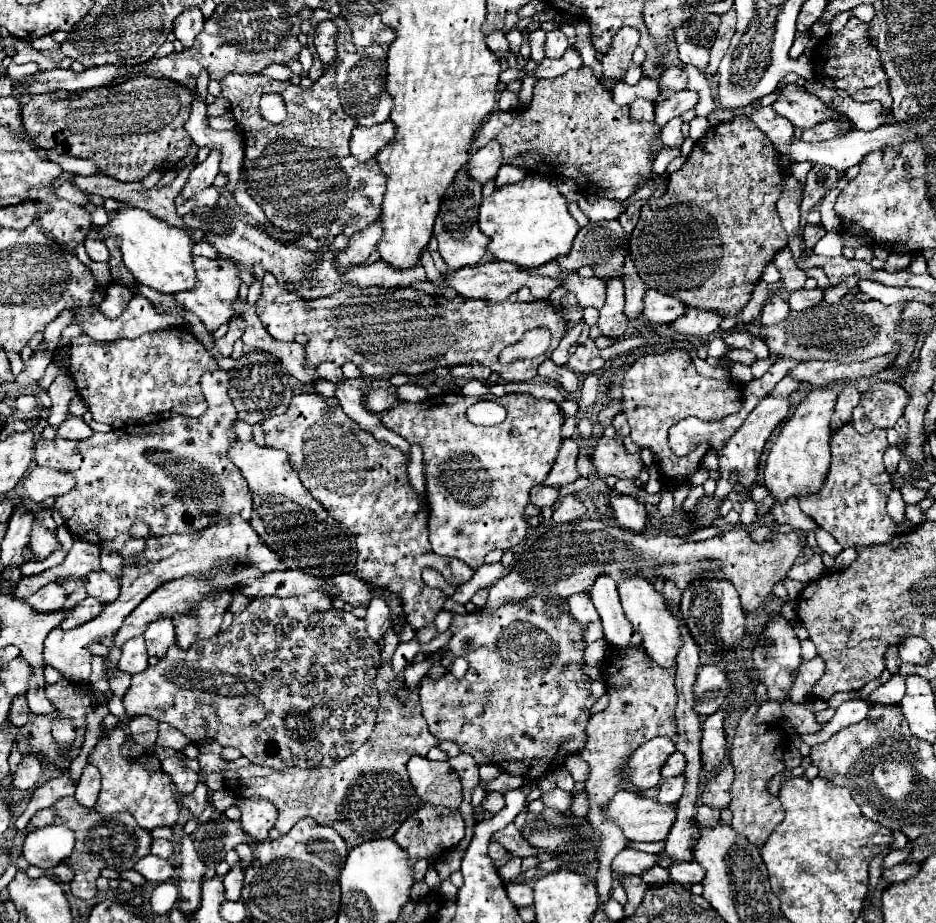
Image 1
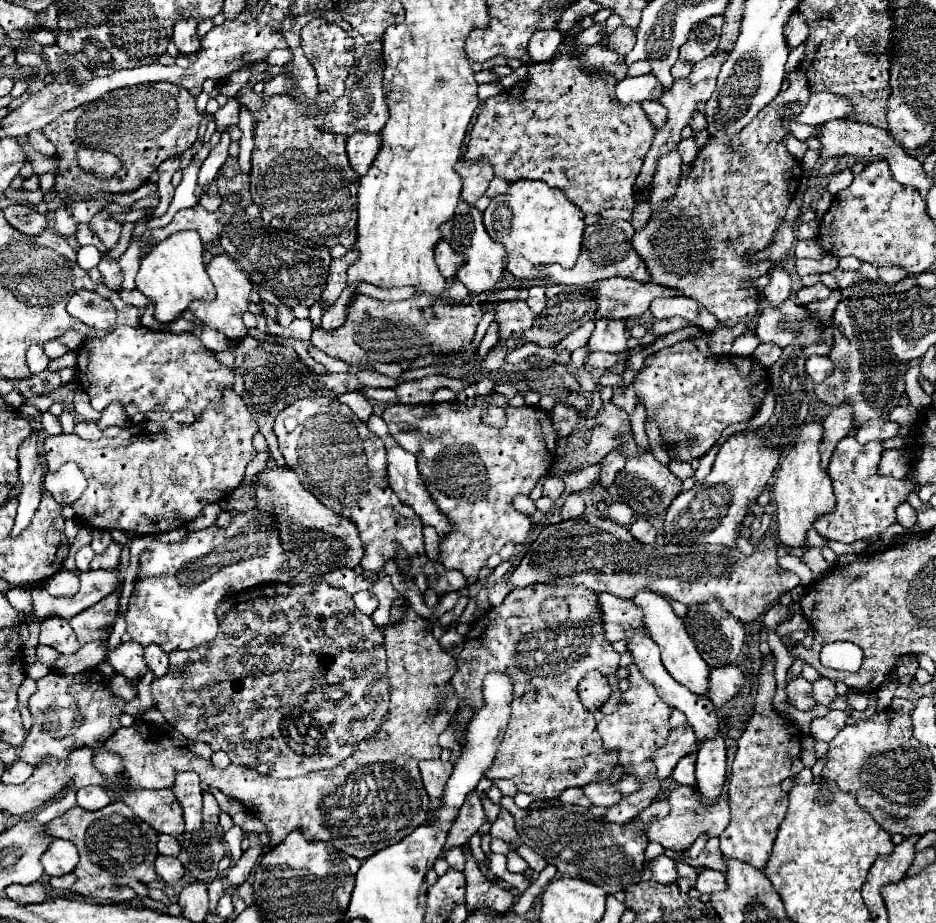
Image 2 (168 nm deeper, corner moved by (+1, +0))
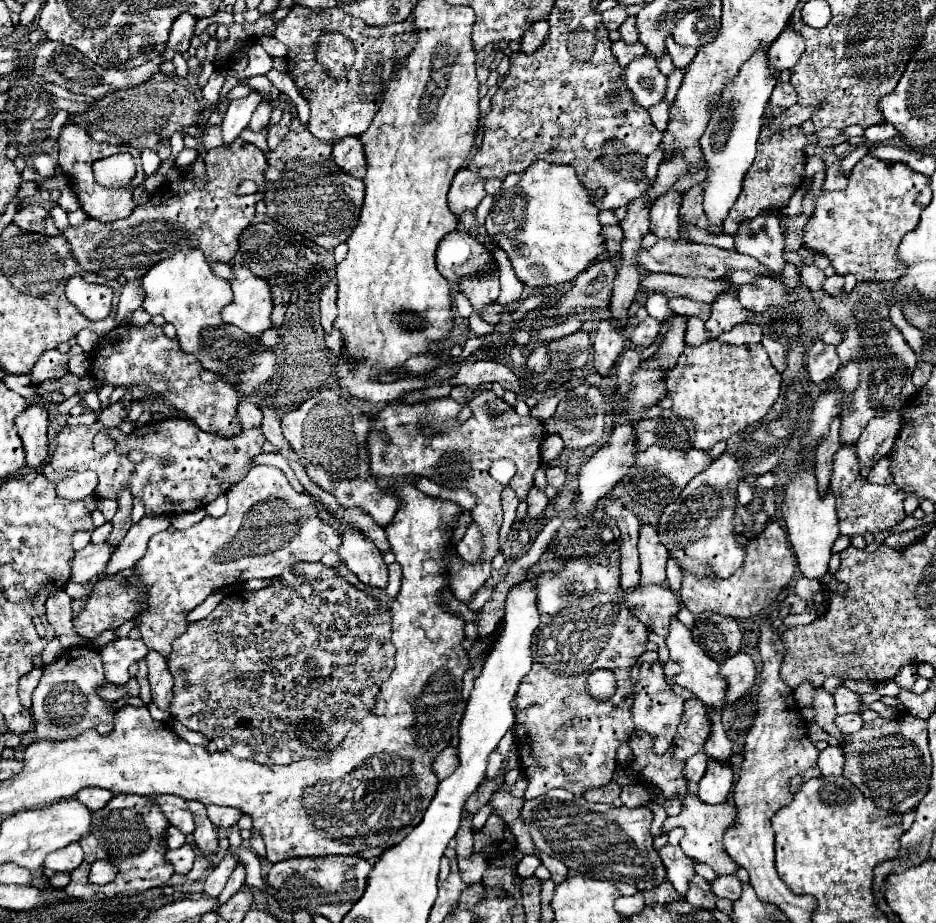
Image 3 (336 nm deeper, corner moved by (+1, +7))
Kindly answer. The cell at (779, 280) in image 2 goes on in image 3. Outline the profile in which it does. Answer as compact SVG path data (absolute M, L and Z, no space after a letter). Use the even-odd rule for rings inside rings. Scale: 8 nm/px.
M761 212L755 220L747 220L733 234L735 250L757 258L771 272L779 274L785 266L783 260L783 232L775 212Z

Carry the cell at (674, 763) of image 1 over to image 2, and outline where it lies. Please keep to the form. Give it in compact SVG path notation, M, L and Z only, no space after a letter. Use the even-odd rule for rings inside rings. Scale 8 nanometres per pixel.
M695 755L683 757L677 767L671 773L671 779L679 785L691 785L695 787Z

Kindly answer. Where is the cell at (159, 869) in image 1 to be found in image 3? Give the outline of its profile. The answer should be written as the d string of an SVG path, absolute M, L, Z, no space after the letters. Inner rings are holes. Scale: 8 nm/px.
M185 844L185 846L177 848L177 850L167 850L165 856L173 864L173 868L175 868L177 874L187 874L191 870L191 866L193 866L195 850L193 850L193 846Z

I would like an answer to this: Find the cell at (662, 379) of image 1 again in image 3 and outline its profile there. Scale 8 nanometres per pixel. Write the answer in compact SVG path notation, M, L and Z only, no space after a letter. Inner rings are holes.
M707 340L699 348L685 346L677 366L671 368L667 376L667 390L669 398L673 400L673 412L681 418L689 418L695 422L697 440L693 442L693 446L699 450L709 450L719 440L727 440L729 436L745 430L749 424L759 422L775 404L779 396L779 386L781 386L781 374L771 366L769 356L761 344L731 346L719 340Z

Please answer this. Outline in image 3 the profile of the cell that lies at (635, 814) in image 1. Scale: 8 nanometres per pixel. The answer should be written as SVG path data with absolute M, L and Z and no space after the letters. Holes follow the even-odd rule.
M687 794L683 800L681 814L665 820L665 832L681 826L685 830L685 836L681 840L681 850L695 862L709 864L717 876L725 876L725 874L735 874L739 868L731 860L731 856L727 856L727 850L723 848L723 832L725 832L725 828L731 828L731 820L735 820L733 804L725 802L725 804L711 806L711 804L703 804L695 794Z

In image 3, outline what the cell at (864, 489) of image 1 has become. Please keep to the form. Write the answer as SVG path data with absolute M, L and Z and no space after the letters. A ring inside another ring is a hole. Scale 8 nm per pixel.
M841 446L833 460L833 476L831 476L831 490L835 494L837 504L837 518L839 518L839 530L845 536L857 536L857 534L877 534L891 530L899 522L905 520L903 500L905 492L901 488L891 486L877 486L869 484L859 474L859 460L855 454L855 446Z

